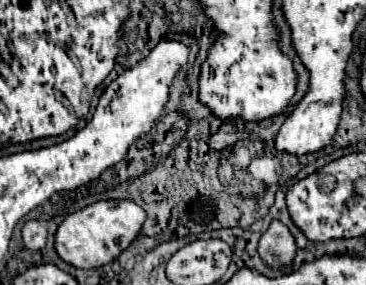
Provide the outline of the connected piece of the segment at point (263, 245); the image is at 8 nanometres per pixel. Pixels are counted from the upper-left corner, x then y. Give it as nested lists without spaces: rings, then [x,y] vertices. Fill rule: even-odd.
[[[271,221],[269,229],[261,235],[257,247],[261,259],[271,269],[283,269],[289,265],[297,253],[295,237],[281,221]]]

